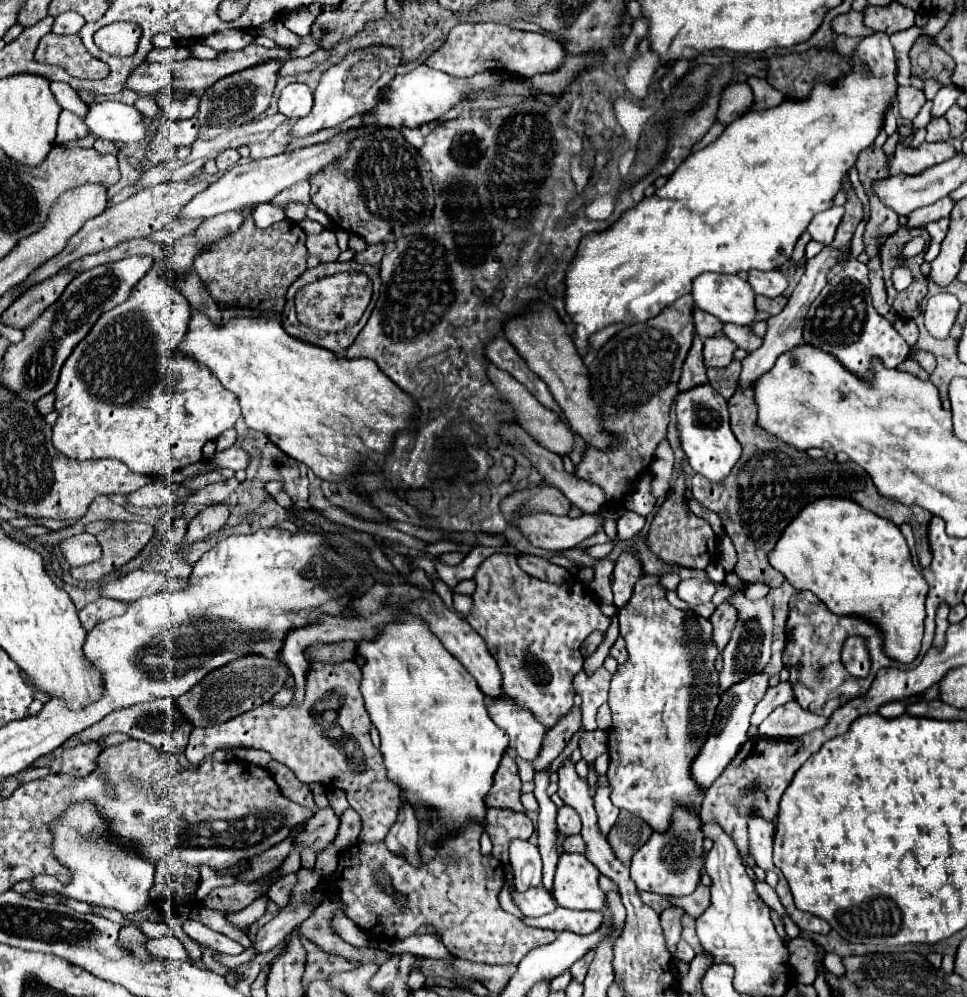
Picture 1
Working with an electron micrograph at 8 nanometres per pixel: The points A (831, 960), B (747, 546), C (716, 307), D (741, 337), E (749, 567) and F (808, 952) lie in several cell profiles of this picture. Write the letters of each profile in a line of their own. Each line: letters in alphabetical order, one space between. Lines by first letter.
A
B E
C
D
F

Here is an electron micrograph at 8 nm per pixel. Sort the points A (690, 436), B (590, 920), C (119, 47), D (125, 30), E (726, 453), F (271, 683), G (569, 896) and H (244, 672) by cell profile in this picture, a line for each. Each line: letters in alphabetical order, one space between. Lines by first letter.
A E
B
C D
F H
G

